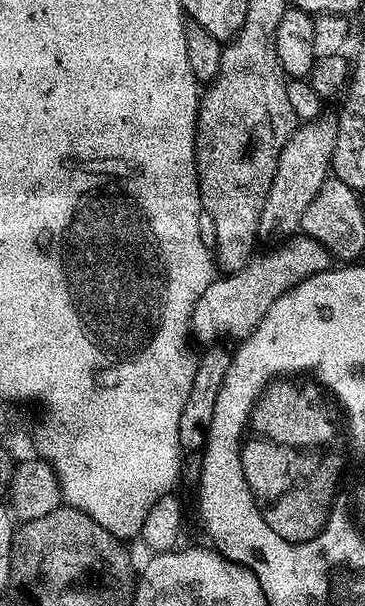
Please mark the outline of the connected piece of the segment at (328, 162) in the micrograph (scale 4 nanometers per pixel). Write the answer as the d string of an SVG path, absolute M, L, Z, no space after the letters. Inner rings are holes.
M318 118L309 123L298 123L297 128L287 138L287 146L283 146L283 154L279 154L279 166L275 170L275 178L271 182L271 190L267 190L267 202L263 202L263 214L259 214L258 241L265 246L276 246L301 232L301 219L311 206L315 194L323 186L325 180L330 179L337 141L337 125L332 119Z

